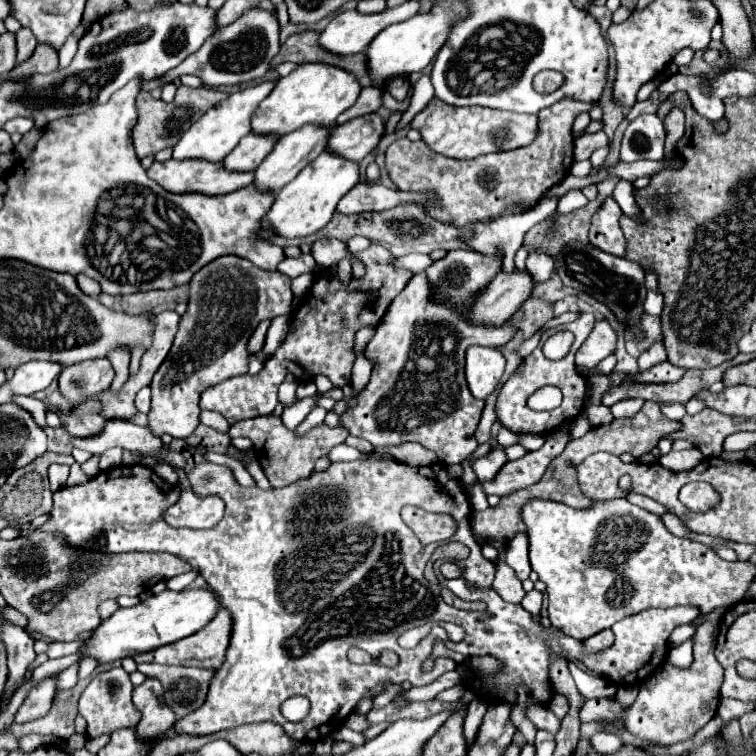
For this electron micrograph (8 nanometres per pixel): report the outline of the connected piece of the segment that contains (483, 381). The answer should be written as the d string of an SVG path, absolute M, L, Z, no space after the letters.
M474 345L466 353L466 379L476 399L486 399L504 375L506 359L498 349Z

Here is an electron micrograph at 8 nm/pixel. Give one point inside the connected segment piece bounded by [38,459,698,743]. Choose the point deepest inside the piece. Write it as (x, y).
(356, 573)

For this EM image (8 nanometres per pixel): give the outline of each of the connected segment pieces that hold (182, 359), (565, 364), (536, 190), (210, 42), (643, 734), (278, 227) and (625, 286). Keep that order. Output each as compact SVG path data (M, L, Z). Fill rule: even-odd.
M224 255L202 267L190 281L188 309L180 317L174 345L150 383L152 409L148 427L154 435L168 433L174 439L188 439L200 425L198 401L202 391L224 379L248 373L250 335L260 321L288 315L292 299L290 279L284 273L258 269L248 259Z
M582 313L578 321L568 323L568 325L562 325L562 329L568 329L568 331L572 331L572 333L576 335L576 341L574 341L570 353L568 353L564 359L560 359L560 361L550 361L550 359L546 359L544 353L542 353L544 341L546 341L556 329L550 329L550 331L546 331L546 333L542 335L540 345L520 363L520 367L512 373L512 377L502 385L502 389L500 389L500 393L498 393L498 399L496 399L496 407L494 407L494 409L496 409L496 415L498 415L500 423L502 423L506 429L510 429L514 435L528 435L528 433L546 435L546 433L558 429L560 425L564 425L564 423L568 423L568 421L574 421L574 419L582 413L582 407L584 407L584 403L586 403L588 383L586 383L586 377L576 369L576 365L574 365L574 355L576 355L576 351L580 349L580 345L584 343L584 339L590 335L594 323L596 323L596 317L594 317L592 313ZM546 385L556 385L556 387L562 391L562 395L564 395L562 405L560 405L558 409L552 409L552 411L532 411L532 409L528 409L528 407L526 407L526 399L532 395L532 391L536 391L536 389L540 389L540 387L546 387Z
M562 99L538 113L538 139L514 151L480 155L470 161L458 161L432 151L424 141L396 139L386 151L386 169L400 191L434 189L440 197L440 219L456 227L466 227L476 221L490 221L504 213L508 203L534 203L554 183L560 183L572 165L572 123L580 113L588 113L590 103Z
M264 9L248 11L238 21L218 29L212 37L204 41L204 45L196 53L188 55L174 71L168 71L168 75L160 75L160 79L156 81L166 85L176 81L180 75L196 75L198 79L204 81L204 85L218 87L218 85L234 85L234 83L258 79L266 71L270 71L270 63L280 49L278 31L280 31L278 19L272 13Z
M704 623L696 629L694 635L694 661L688 669L674 667L672 663L664 663L658 667L648 681L640 685L640 693L632 707L624 709L616 699L590 699L580 709L580 721L606 721L616 723L622 721L624 727L636 735L638 739L656 741L662 745L674 745L690 739L696 731L700 731L718 711L720 703L720 685L724 671L714 657L718 623Z
M324 151L310 165L306 165L292 183L284 185L282 191L276 193L276 201L268 215L262 219L264 229L274 229L282 237L304 237L322 229L334 215L338 201L360 181L358 163L344 159L342 155L334 155L332 151Z
M570 241L562 247L560 253L554 255L554 273L558 273L566 287L588 293L590 297L604 303L618 317L618 321L626 323L626 327L638 325L638 319L644 313L642 303L646 299L644 269L638 263L628 261L626 257L608 255L598 247L592 247L590 243Z

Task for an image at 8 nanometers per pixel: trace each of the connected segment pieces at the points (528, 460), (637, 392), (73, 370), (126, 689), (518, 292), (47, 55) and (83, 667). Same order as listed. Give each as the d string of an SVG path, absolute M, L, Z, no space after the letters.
M558 431L556 435L550 435L538 451L530 451L522 459L508 461L492 481L486 483L478 481L478 485L482 485L486 495L498 495L498 497L530 487L536 481L540 481L548 463L564 451L566 443L568 443L568 433Z
M690 369L684 373L682 379L674 383L634 383L634 385L622 385L622 387L612 387L602 395L602 405L610 407L622 399L630 397L640 397L640 399L650 399L656 403L664 401L678 401L686 403L692 399L698 391L702 391L702 371Z
M92 359L84 363L76 363L72 367L64 367L58 377L58 385L62 395L74 405L86 397L92 397L110 387L114 379L114 369L108 359Z
M122 667L98 673L90 681L90 685L80 695L80 705L78 705L78 713L88 723L88 737L90 739L100 737L104 733L110 735L116 729L134 727L138 723L138 711L136 711L136 707L132 703L132 689L134 689L134 685L132 685L128 673Z
M500 271L468 315L476 323L504 323L522 307L522 303L532 295L534 287L536 285L532 283L528 271Z
M38 45L34 49L32 57L28 61L20 63L18 67L14 67L10 75L16 75L16 79L20 79L20 75L52 73L56 67L58 67L58 53L48 45Z
M94 658L82 659L79 664L79 678L85 679L89 677L98 665L98 661Z

